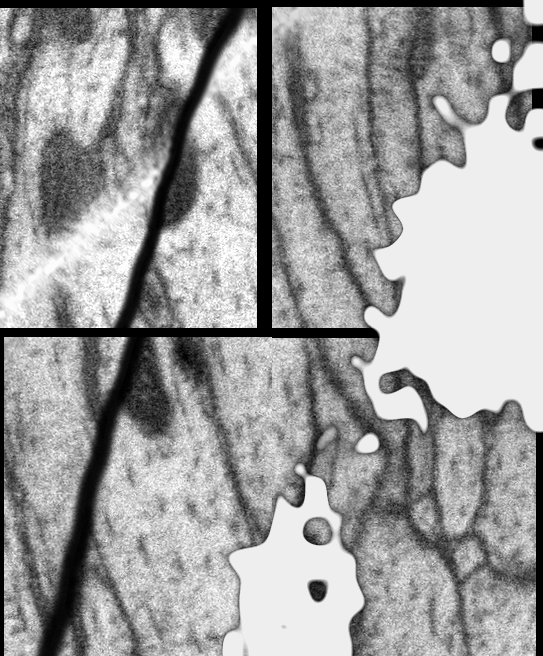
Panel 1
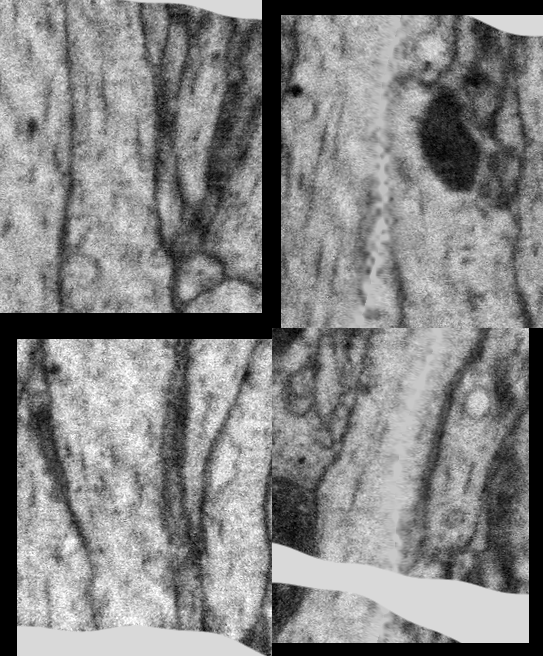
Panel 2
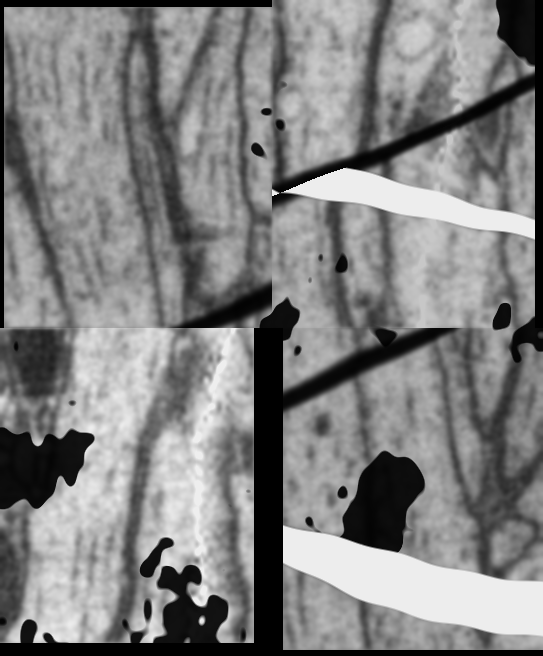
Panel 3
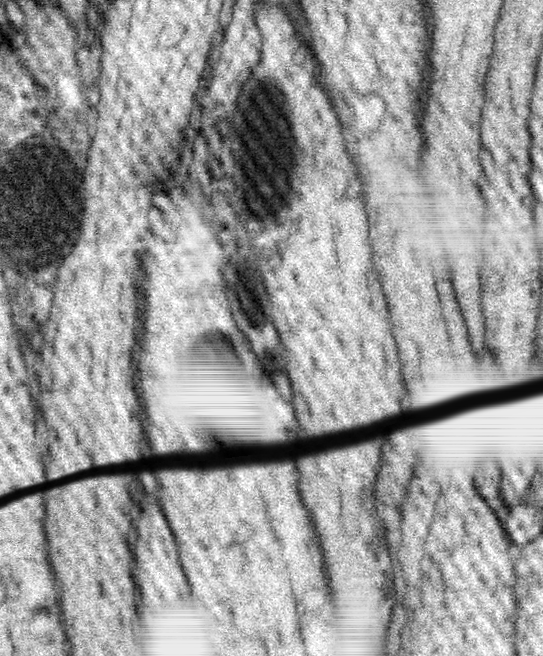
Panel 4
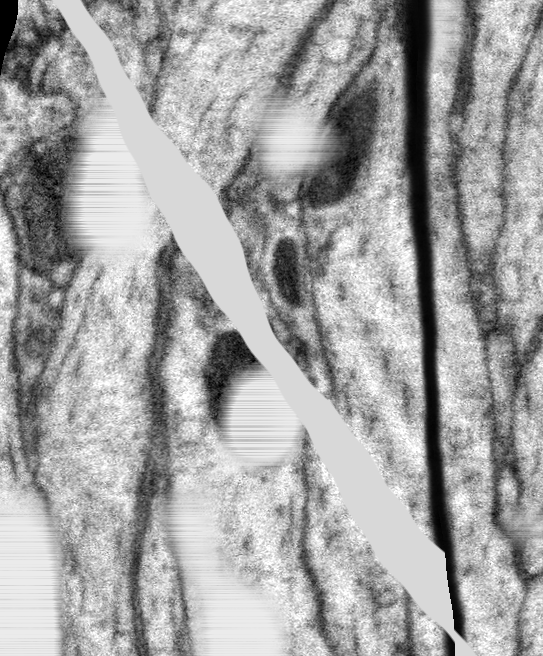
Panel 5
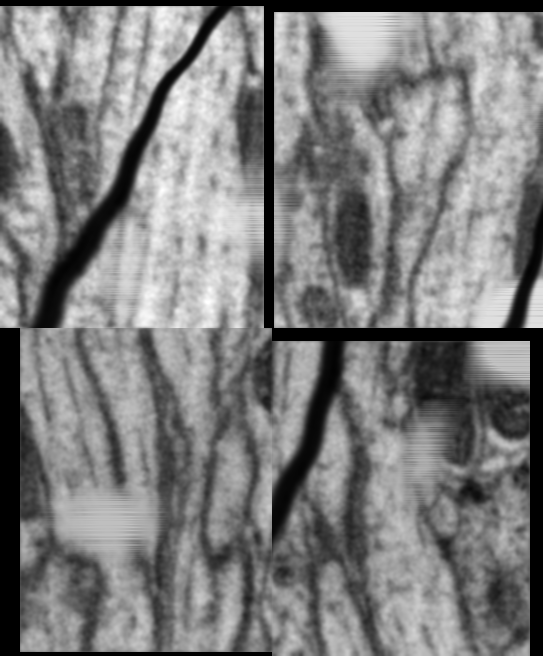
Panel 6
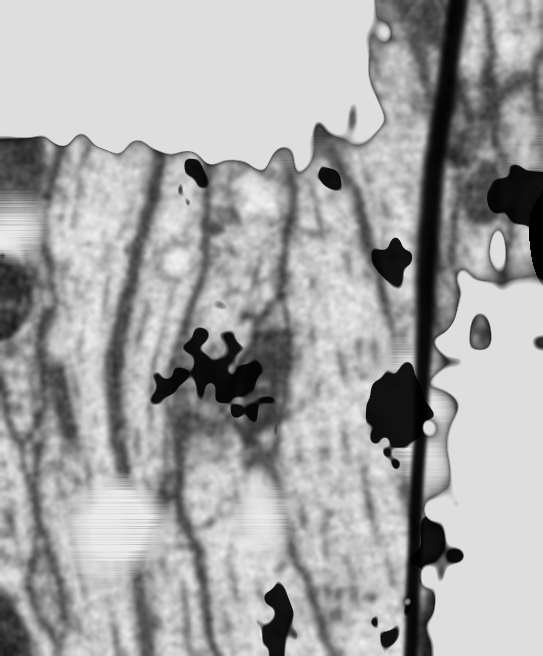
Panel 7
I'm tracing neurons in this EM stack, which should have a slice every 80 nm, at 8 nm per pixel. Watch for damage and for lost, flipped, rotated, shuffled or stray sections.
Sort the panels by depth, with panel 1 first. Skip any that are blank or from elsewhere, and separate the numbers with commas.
1, 4, 5, 2, 3, 7, 6

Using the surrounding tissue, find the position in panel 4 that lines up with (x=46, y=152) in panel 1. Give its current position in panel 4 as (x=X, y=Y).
(x=130, y=110)

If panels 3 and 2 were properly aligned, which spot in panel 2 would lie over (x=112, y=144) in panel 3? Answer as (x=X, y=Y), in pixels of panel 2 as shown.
(x=145, y=462)

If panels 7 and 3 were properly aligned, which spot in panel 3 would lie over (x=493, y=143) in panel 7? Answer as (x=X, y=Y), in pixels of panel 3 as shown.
(x=253, y=251)

